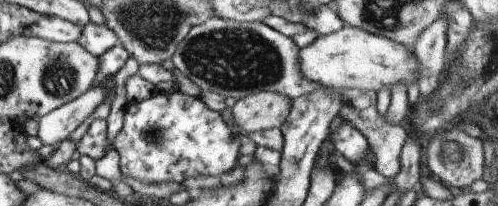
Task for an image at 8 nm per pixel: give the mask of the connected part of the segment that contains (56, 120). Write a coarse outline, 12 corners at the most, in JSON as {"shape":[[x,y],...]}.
{"shape":[[104,81],[37,119],[43,145],[70,138],[116,89]]}

